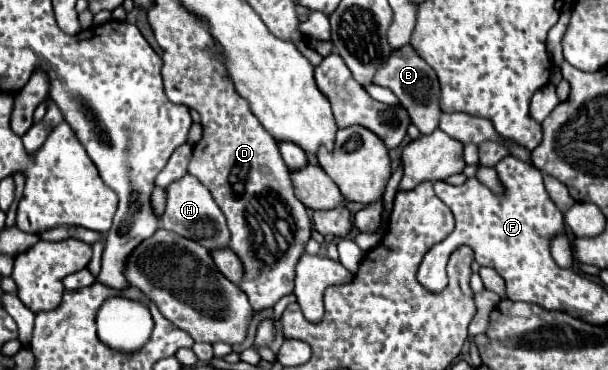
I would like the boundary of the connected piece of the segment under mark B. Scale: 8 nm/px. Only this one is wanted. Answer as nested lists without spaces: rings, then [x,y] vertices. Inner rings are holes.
[[[410,45],[400,47],[390,55],[388,63],[376,73],[374,83],[382,85],[382,87],[388,87],[396,93],[398,101],[408,109],[412,123],[420,129],[422,135],[430,135],[438,127],[438,119],[442,115],[438,77],[432,71],[432,67]]]

